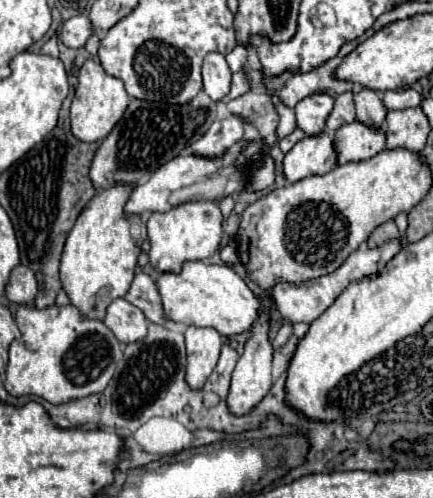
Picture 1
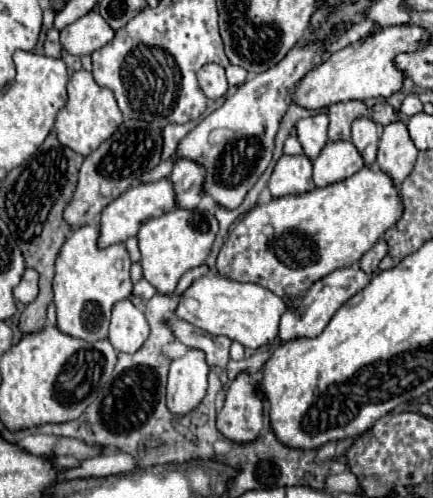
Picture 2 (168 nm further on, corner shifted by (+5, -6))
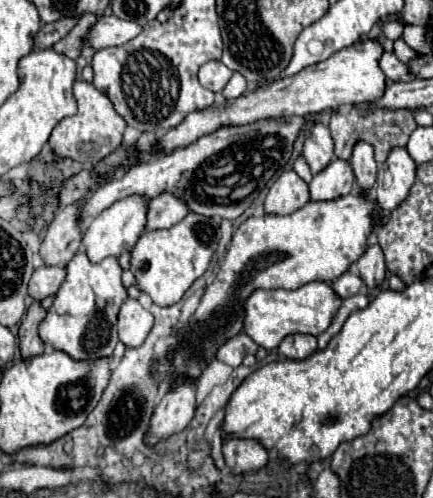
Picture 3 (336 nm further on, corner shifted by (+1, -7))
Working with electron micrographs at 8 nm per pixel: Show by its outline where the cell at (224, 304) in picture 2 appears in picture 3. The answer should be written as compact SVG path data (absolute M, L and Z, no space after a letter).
M309 282L297 290L257 290L245 302L245 328L243 332L253 336L253 340L261 348L277 348L281 340L289 334L323 334L337 310L341 308L343 300L333 290L331 282Z

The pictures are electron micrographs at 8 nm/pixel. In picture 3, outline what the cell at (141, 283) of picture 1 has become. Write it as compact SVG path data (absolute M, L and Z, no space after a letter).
M243 332L239 336L235 336L233 340L229 340L227 344L223 344L217 352L217 360L237 368L241 364L241 360L245 358L245 354L257 354L259 346Z

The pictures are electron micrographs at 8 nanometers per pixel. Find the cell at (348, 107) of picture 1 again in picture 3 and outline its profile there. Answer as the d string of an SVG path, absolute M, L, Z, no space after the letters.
M349 106L349 108L341 108L339 112L335 112L331 116L331 122L329 122L329 130L331 130L331 138L335 142L335 156L341 158L341 160L347 160L351 158L351 152L353 152L353 146L363 140L367 144L373 146L375 150L375 160L377 164L383 164L389 156L389 152L397 146L405 146L411 132L417 128L417 122L413 118L413 110L401 110L401 112L381 112L379 108L373 110L369 116L361 116L357 112L357 106Z

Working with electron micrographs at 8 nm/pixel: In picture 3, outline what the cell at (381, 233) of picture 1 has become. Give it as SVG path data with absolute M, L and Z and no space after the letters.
M373 244L365 250L365 254L357 260L357 266L359 266L361 280L365 282L365 286L369 290L381 288L385 284L385 276L387 276L385 258L383 258L383 252L377 244Z

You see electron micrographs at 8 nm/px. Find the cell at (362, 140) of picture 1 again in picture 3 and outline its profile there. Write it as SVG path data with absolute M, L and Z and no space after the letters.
M333 160L325 170L313 176L309 184L309 196L313 202L335 200L353 192L353 170L345 160Z

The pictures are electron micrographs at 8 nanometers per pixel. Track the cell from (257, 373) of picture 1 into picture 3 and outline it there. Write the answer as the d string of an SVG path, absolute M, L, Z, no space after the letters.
M225 440L223 442L225 464L233 474L257 472L267 466L267 450L255 440Z

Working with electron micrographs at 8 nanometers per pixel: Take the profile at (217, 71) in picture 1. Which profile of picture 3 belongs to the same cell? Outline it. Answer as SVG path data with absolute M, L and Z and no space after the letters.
M211 60L211 62L201 66L201 70L199 70L199 82L201 82L201 86L205 86L211 92L221 92L225 88L225 84L229 82L231 74L233 72L223 62Z

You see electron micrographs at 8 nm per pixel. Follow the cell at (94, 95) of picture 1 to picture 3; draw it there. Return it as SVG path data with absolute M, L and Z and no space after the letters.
M77 80L73 86L73 94L77 100L77 114L71 118L63 118L51 132L49 136L49 146L59 158L69 158L81 164L93 164L105 156L109 156L113 150L119 148L123 130L125 130L125 120L117 116L111 100L99 92L93 84Z

